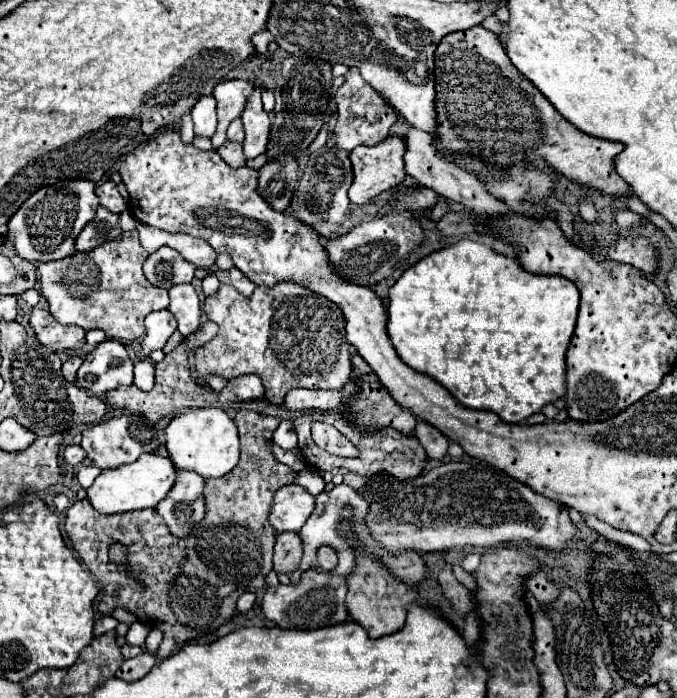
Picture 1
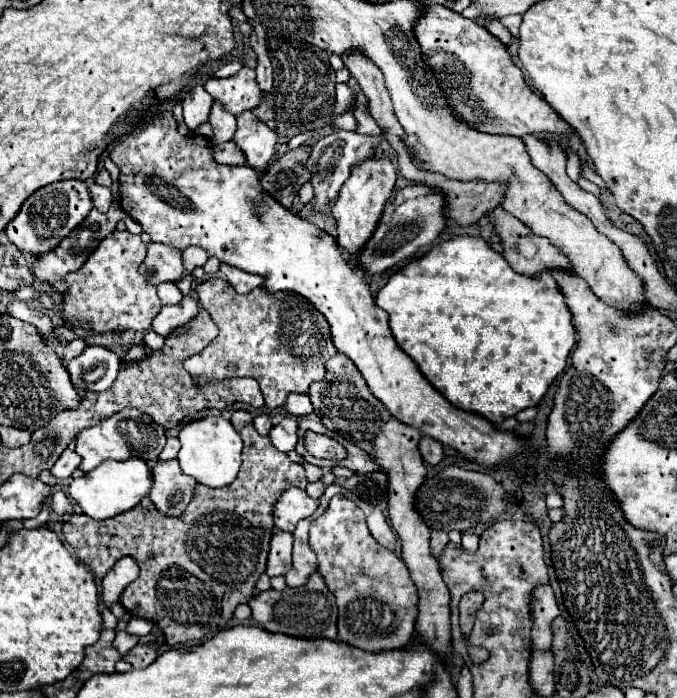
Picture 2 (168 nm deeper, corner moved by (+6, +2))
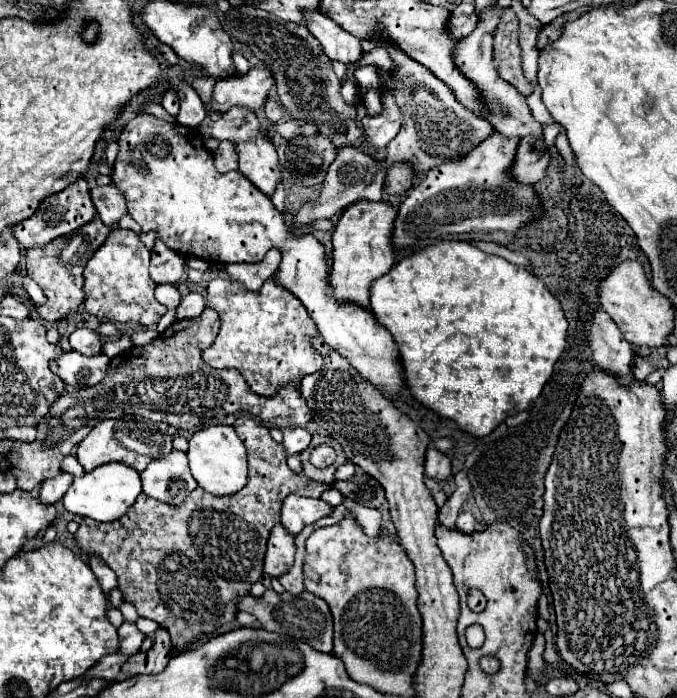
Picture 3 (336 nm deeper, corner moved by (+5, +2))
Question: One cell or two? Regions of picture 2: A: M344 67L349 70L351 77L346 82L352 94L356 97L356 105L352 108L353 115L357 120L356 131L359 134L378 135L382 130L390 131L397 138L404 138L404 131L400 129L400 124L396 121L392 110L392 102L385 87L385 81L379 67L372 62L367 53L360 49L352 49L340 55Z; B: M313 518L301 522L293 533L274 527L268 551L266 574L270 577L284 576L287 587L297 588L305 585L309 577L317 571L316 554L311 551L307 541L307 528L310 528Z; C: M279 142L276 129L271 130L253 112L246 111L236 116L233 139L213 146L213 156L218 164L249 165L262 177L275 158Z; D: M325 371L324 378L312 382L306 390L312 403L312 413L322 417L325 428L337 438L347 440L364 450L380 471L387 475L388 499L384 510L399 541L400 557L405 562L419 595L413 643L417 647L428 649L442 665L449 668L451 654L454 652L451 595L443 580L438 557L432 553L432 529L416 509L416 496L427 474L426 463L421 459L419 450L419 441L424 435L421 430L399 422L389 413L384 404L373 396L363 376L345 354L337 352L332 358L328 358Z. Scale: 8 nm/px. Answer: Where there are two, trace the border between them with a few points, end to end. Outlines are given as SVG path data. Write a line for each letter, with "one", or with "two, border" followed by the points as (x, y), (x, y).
A: two, border (351, 77), (358, 83), (367, 102), (367, 110), (382, 129)
B: two, border (292, 533), (291, 566), (284, 575)
C: two, border (233, 139), (234, 143), (241, 150), (246, 164)
D: one

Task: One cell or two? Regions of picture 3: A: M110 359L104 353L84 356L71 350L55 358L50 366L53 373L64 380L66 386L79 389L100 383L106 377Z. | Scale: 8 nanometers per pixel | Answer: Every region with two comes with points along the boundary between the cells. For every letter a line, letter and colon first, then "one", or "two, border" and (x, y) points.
A: one

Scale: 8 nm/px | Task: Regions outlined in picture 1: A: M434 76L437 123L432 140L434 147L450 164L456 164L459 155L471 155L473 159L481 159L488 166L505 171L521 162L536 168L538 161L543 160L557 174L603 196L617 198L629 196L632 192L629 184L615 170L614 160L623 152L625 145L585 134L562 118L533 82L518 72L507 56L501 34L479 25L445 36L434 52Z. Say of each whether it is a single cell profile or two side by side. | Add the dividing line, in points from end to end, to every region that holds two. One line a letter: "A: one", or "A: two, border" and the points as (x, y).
A: one

